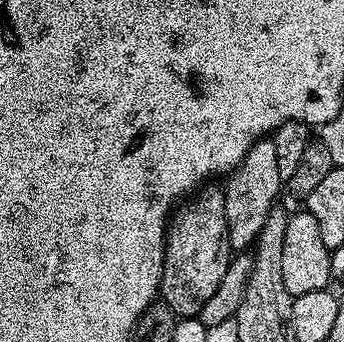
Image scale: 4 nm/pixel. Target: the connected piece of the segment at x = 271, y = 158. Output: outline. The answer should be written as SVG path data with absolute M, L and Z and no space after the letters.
M260 140L245 152L241 164L231 171L222 187L225 196L225 224L232 251L247 252L254 247L269 212L276 209L281 179L277 172L277 148L274 141Z

